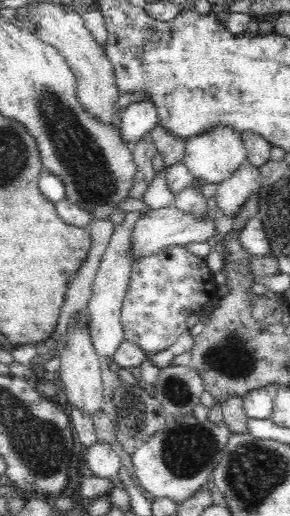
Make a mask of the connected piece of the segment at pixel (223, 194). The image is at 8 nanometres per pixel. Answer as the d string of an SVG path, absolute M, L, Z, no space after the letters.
M245 158L233 175L217 186L216 202L219 211L232 218L253 190L259 187L258 181L259 168L253 166L249 158Z

